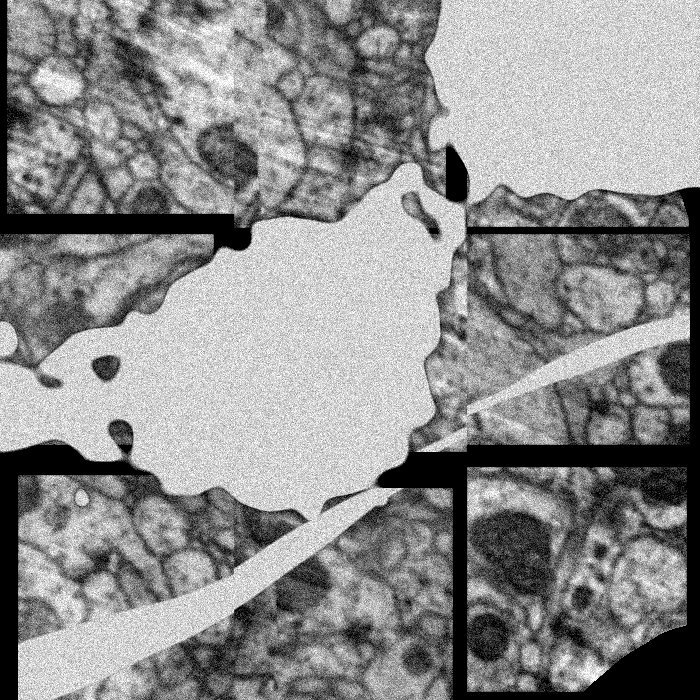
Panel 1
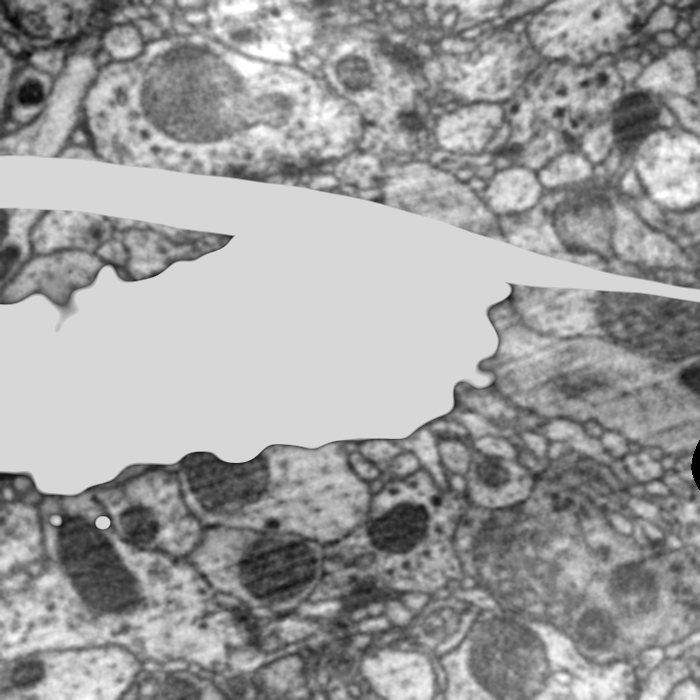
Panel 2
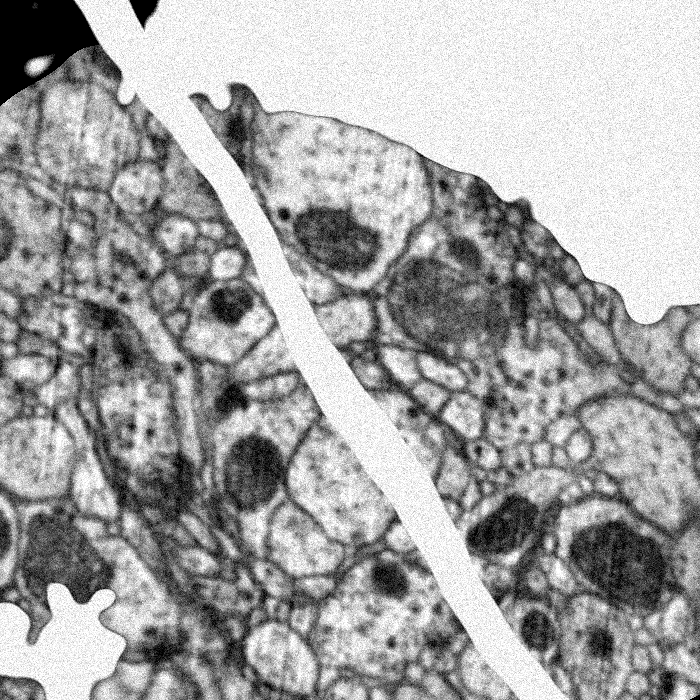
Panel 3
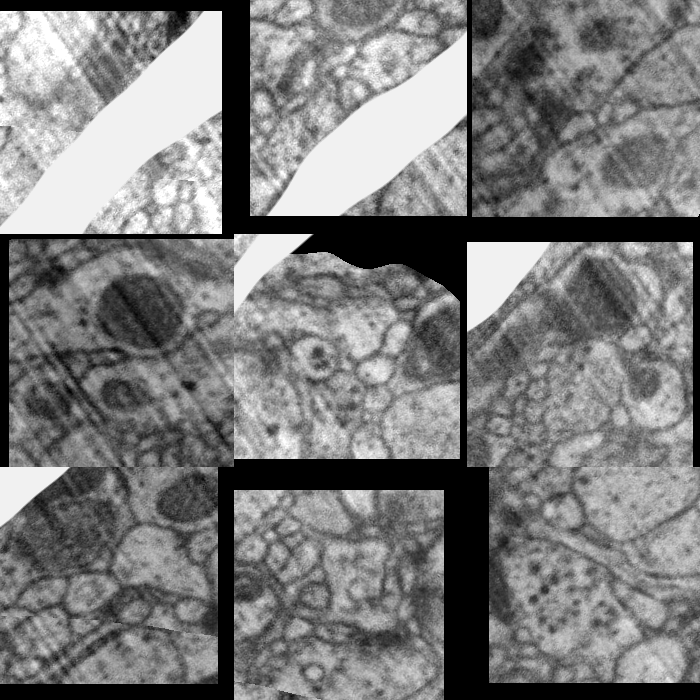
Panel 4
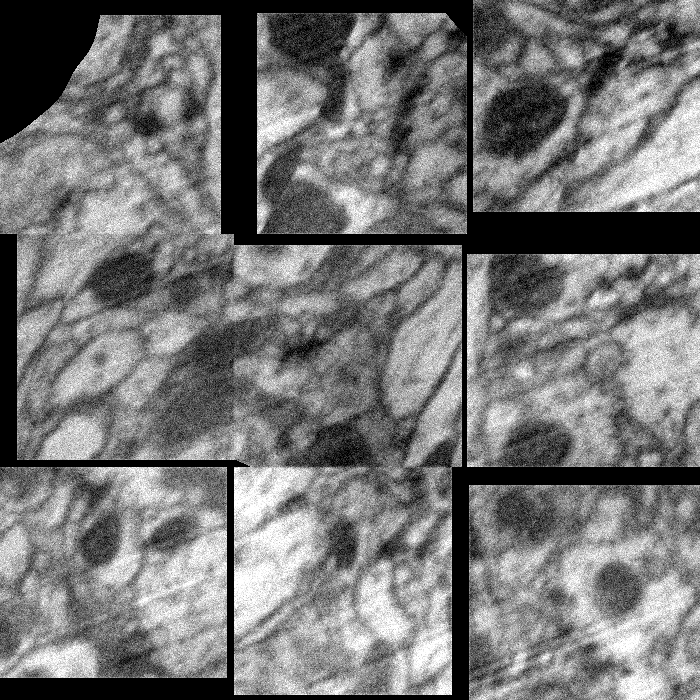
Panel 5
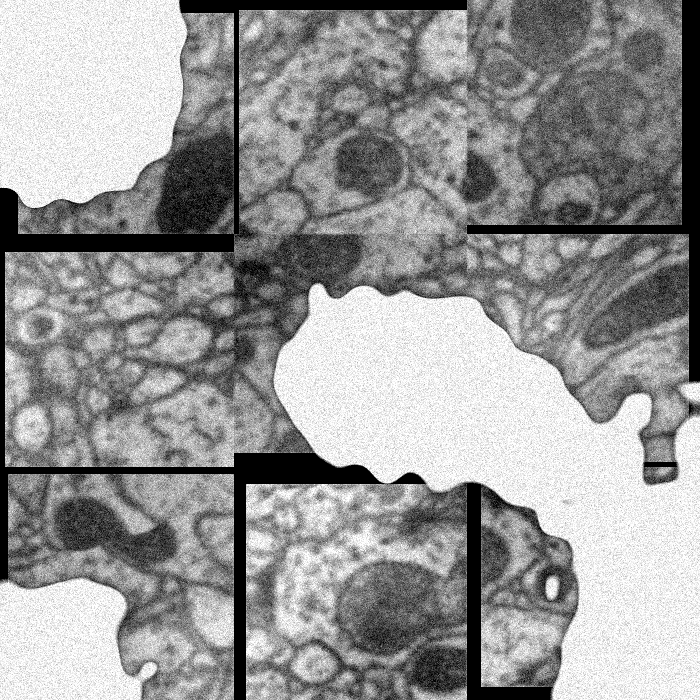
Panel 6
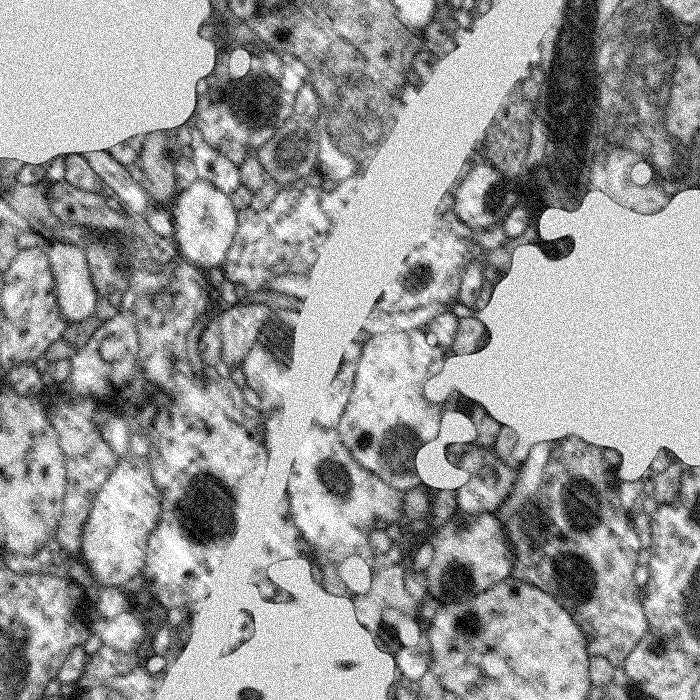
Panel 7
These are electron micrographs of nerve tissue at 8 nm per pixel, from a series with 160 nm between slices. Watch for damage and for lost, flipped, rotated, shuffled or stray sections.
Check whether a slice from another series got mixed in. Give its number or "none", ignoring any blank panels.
5

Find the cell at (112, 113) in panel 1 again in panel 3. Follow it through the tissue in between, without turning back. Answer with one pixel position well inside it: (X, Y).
(178, 234)

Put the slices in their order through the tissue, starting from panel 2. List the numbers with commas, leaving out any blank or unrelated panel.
2, 6, 7, 4, 3, 1

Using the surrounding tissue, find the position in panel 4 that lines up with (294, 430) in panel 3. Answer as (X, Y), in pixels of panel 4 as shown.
(181, 655)

